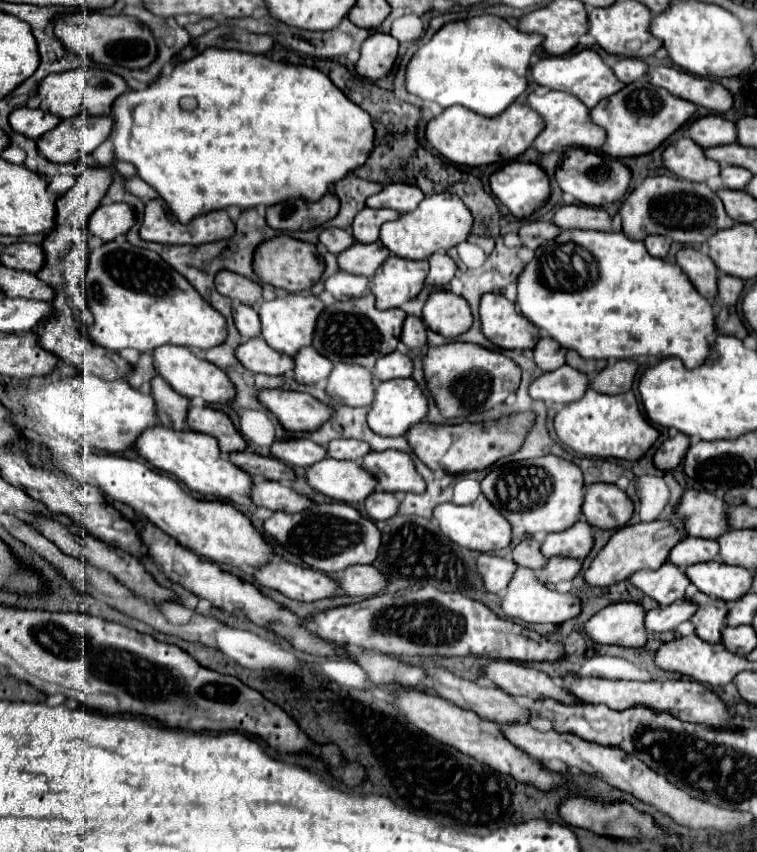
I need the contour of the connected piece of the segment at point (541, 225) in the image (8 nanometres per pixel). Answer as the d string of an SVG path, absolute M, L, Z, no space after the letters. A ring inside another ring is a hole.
M527 222L519 228L519 238L525 248L535 250L539 244L553 240L561 230L551 222Z

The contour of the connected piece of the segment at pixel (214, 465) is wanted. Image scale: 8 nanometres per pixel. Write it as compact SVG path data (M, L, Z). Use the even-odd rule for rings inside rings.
M155 424L151 428L145 428L139 438L135 440L135 450L157 470L167 472L175 476L179 482L183 482L191 492L197 492L201 496L215 496L215 498L229 498L231 494L249 496L253 478L247 476L243 470L235 468L225 456L221 456L221 450L217 442L207 436L199 434L195 430L173 430L165 428L161 424Z

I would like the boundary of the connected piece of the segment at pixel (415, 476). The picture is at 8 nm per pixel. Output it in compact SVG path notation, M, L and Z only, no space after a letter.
M399 450L369 452L361 466L377 478L377 484L387 492L423 492L425 482L413 466L409 454Z

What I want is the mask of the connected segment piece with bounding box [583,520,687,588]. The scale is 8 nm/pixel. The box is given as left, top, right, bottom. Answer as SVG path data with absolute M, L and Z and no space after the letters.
M653 520L653 522L641 522L635 526L623 526L619 528L609 542L599 550L599 554L593 558L591 566L587 568L583 580L587 586L593 588L607 588L613 586L621 580L627 580L631 574L635 574L637 570L657 570L669 556L669 550L683 538L687 536L683 532L683 524L681 520Z

